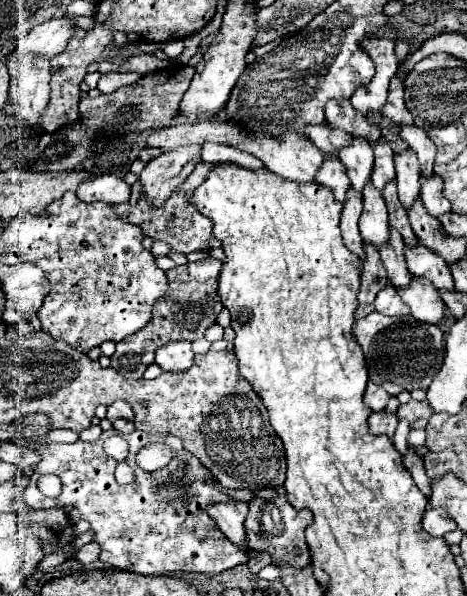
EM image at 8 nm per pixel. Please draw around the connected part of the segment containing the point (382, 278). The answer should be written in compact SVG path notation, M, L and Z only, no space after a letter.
M365 245L365 253L367 259L363 261L363 275L361 275L361 291L357 295L359 305L371 305L377 291L381 291L381 287L387 285L387 275L385 275L385 267L379 259L379 253L375 251L375 247Z

